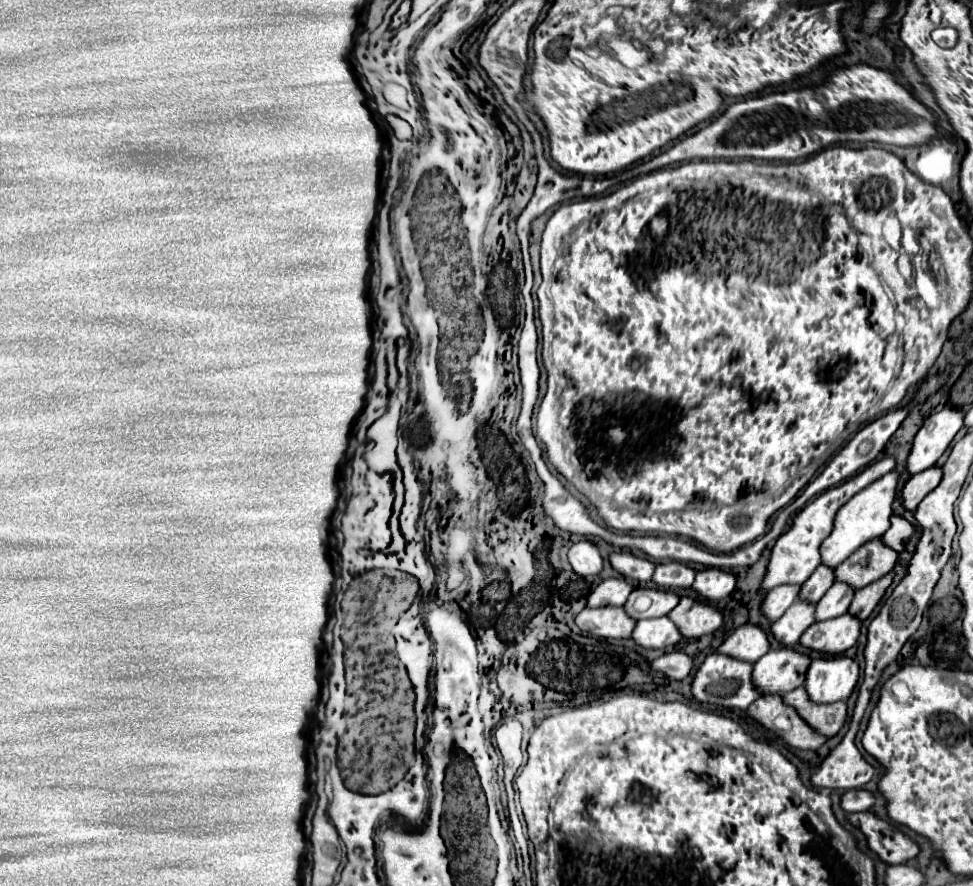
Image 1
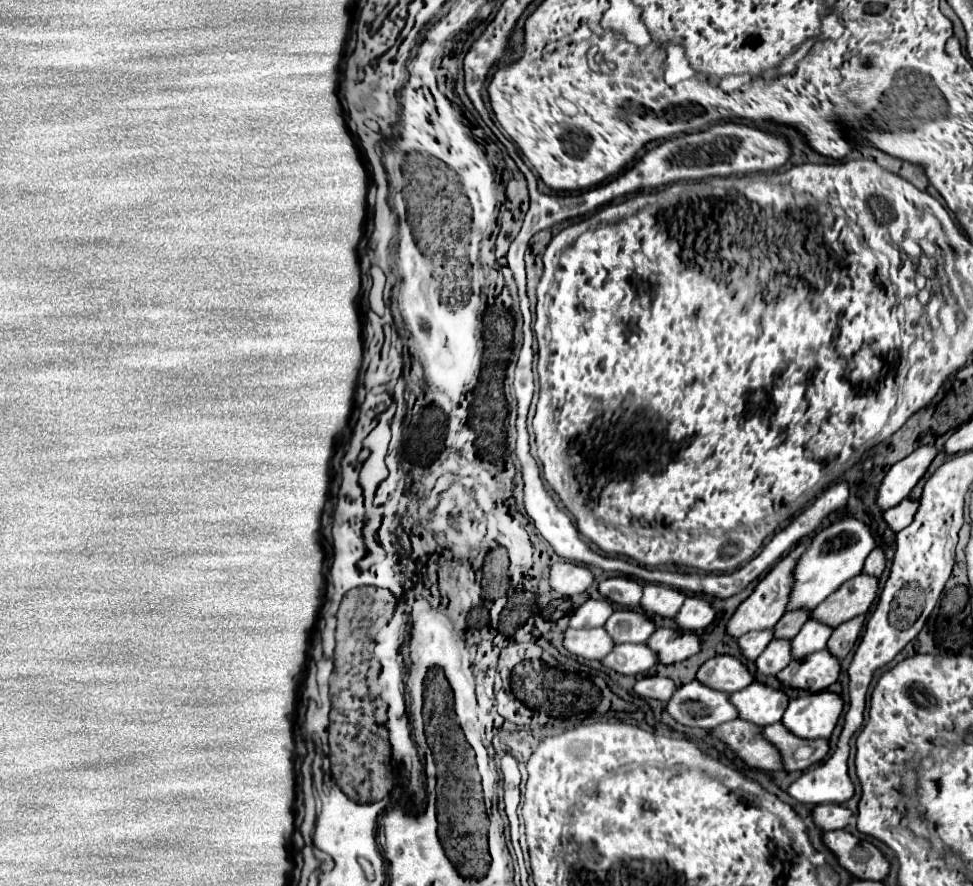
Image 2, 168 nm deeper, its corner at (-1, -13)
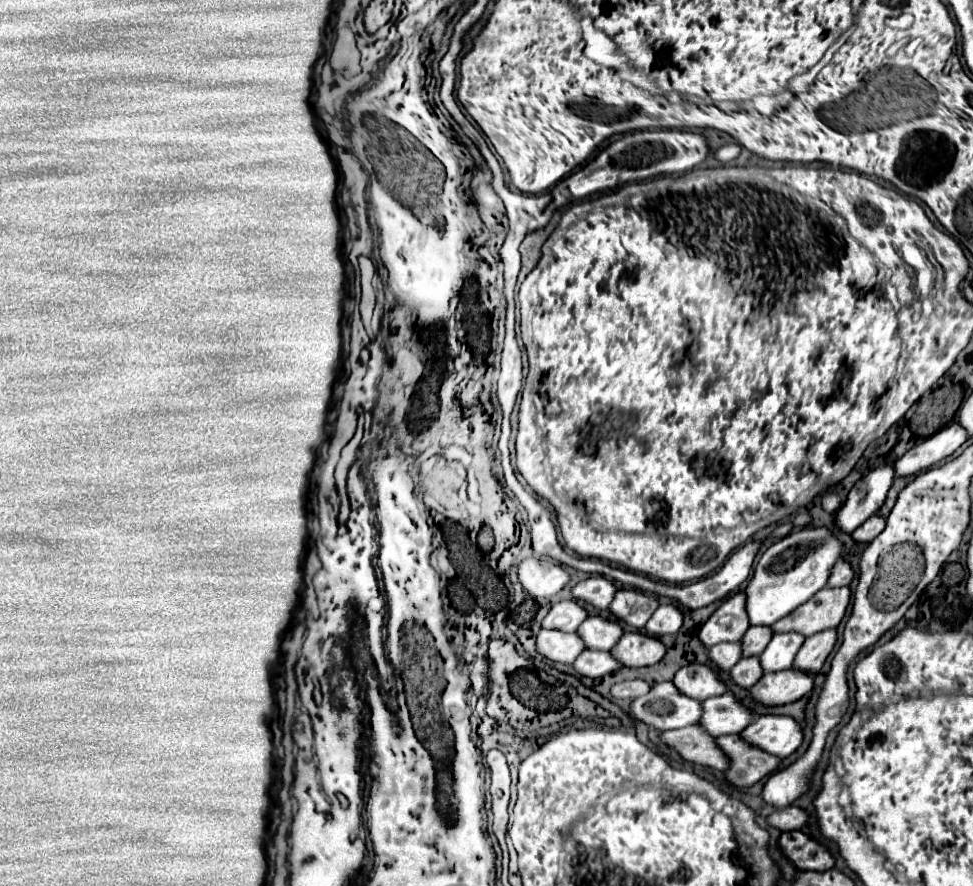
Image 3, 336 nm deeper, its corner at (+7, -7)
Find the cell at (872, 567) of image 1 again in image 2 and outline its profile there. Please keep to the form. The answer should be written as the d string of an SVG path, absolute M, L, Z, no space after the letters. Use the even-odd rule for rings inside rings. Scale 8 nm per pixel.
M857 575L837 591L837 595L829 595L821 607L815 607L809 613L809 619L825 623L829 627L839 627L841 623L863 615L869 611L873 599L877 595L877 577Z

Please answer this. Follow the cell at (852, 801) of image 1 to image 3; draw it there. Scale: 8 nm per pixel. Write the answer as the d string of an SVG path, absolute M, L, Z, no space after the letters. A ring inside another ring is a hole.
M789 805L781 811L775 811L771 817L769 817L769 823L779 827L781 831L793 831L793 829L803 829L809 821L809 813L801 807L795 807L795 805Z

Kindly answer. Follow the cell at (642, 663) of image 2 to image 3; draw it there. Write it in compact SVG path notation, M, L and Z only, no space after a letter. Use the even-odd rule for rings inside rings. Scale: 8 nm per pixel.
M587 649L585 653L581 653L581 657L577 657L577 661L573 663L573 669L579 675L597 679L597 677L605 677L605 675L611 675L613 671L621 669L621 661L617 661L611 651Z

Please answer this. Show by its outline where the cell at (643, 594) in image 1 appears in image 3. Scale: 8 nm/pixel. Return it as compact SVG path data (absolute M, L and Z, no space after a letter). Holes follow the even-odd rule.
M593 615L587 617L577 633L581 635L581 639L585 641L587 649L613 649L613 645L617 645L617 641L621 639L621 635L625 633L621 623L615 619L605 619L601 615Z

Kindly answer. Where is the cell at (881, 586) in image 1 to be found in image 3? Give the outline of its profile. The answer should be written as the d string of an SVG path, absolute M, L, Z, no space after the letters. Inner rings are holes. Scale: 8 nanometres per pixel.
M825 629L821 633L815 633L813 637L807 637L807 641L801 647L801 651L797 655L797 661L793 665L797 669L817 673L823 667L829 653L833 651L835 641L837 641L837 629Z

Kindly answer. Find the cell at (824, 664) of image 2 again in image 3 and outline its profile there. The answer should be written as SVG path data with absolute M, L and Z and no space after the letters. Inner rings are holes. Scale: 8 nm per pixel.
M791 667L763 675L761 681L751 687L751 695L765 705L785 705L809 693L813 689L813 683L815 673Z

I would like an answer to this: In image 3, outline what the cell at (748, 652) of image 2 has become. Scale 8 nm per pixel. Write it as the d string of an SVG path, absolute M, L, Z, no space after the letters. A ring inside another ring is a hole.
M741 641L719 643L719 645L709 649L709 659L713 661L713 665L717 669L723 669L723 671L729 671L741 657L743 657L743 645L741 645Z

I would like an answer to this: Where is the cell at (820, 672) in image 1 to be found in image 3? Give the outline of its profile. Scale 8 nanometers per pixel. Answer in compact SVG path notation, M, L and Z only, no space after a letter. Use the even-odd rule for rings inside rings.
M761 715L741 737L777 757L789 757L803 743L803 725L791 715Z

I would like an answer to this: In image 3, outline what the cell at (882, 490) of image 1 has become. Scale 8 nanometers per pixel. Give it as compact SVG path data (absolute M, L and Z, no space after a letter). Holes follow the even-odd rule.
M807 527L771 543L761 555L753 579L747 585L747 613L751 625L773 625L799 605L809 601L827 585L837 559L843 555L843 541L833 527Z

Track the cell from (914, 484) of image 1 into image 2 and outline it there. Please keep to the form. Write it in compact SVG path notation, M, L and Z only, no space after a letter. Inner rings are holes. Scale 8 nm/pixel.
M905 499L905 501L901 501L897 507L885 511L885 513L883 513L883 521L887 523L887 527L889 527L893 533L897 533L897 531L905 529L905 527L913 521L917 507L919 507L917 501Z

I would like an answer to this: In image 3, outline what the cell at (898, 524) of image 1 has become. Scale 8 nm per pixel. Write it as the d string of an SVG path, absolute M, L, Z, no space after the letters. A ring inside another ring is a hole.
M847 559L837 561L835 569L833 569L833 577L829 581L829 587L841 587L841 585L849 585L855 577L855 571L851 567L851 563Z

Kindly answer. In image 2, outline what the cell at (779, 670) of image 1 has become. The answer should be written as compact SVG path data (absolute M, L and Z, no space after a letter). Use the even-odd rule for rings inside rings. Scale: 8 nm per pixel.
M751 683L749 687L733 693L729 703L737 707L739 719L765 727L781 721L789 699L783 691L775 691L763 683Z

